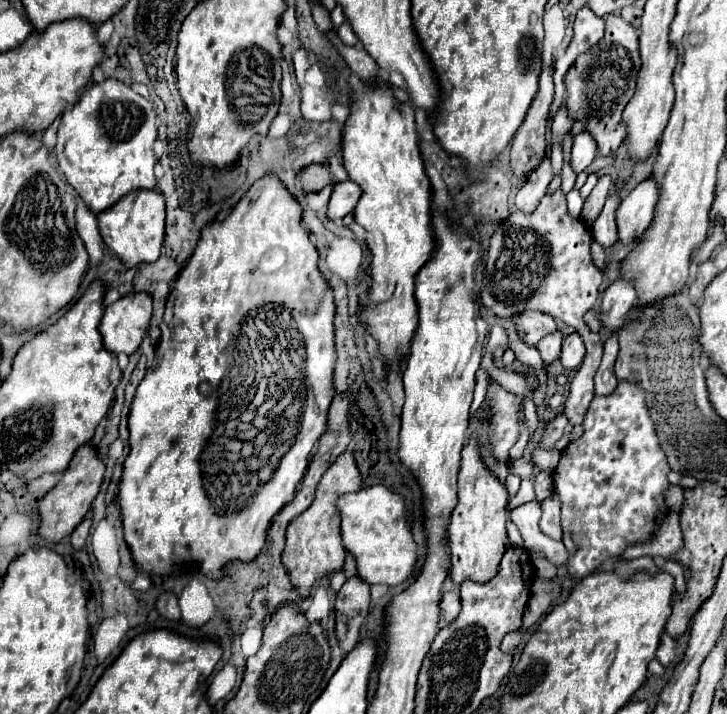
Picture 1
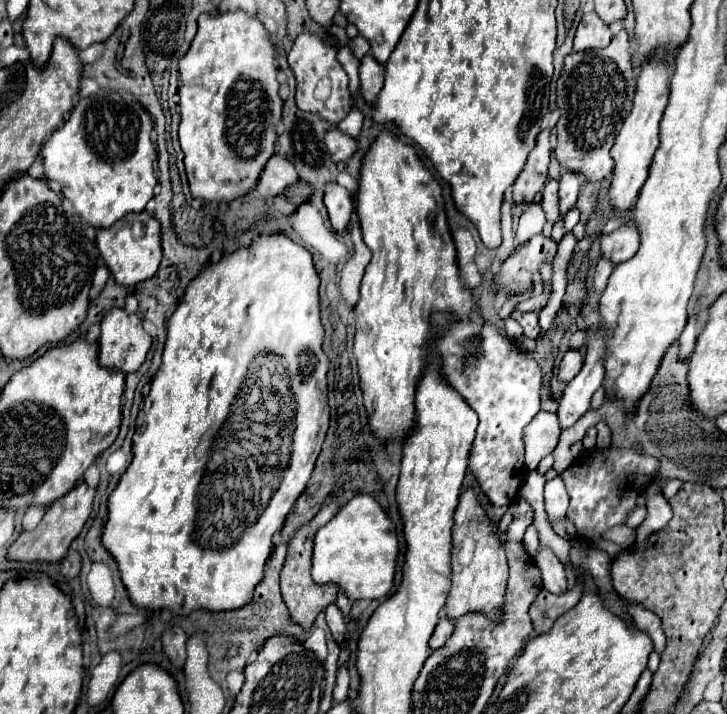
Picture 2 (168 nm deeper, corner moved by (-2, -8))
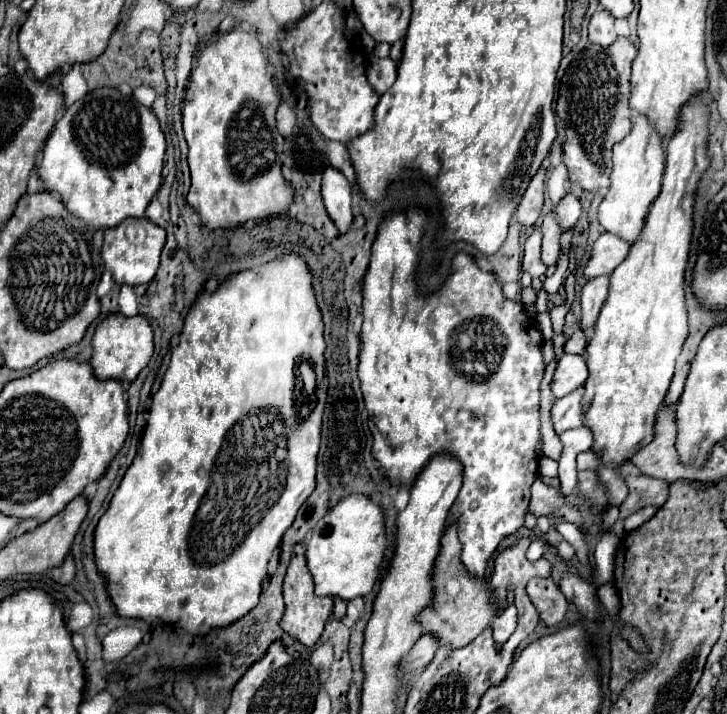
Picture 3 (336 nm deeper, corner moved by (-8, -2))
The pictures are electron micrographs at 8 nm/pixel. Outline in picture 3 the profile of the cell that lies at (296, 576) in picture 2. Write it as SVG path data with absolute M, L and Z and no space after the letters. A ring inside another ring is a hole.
M295 544L293 558L289 562L287 576L285 576L285 582L283 582L283 598L285 598L285 614L281 618L281 628L285 632L289 632L291 636L295 636L305 646L313 646L319 640L327 618L331 616L333 598L331 596L313 594L313 578L311 578L309 570L307 570L305 546L303 544Z

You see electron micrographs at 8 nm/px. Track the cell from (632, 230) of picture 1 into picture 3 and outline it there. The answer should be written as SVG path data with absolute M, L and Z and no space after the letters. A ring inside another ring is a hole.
M603 232L593 244L591 258L585 266L585 276L595 278L601 274L611 274L629 254L631 244L623 242L617 234Z

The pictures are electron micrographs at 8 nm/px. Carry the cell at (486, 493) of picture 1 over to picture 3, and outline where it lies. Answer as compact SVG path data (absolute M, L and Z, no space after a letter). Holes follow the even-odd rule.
M451 522L441 538L441 552L435 562L435 602L431 608L419 614L419 622L425 632L433 632L441 638L443 644L451 648L463 648L467 642L475 640L487 626L493 628L493 638L497 644L503 644L517 626L515 606L499 606L495 594L491 594L487 578L475 578L467 574L467 568L461 562L461 542L457 536L457 524Z

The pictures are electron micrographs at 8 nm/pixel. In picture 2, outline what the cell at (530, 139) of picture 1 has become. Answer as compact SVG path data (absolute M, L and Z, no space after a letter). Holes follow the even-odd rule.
M543 130L539 134L539 138L537 138L537 144L535 144L533 152L527 158L527 164L525 164L521 176L513 184L513 200L515 200L515 204L521 204L521 206L531 204L537 198L537 194L543 190L543 186L547 182L549 158L551 158L549 132Z

